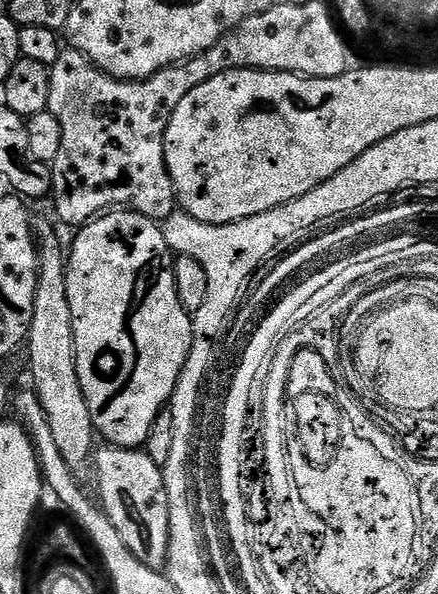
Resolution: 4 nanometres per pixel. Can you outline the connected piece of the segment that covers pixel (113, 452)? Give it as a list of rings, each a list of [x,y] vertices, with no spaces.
[[[107,444],[94,455],[93,478],[99,481],[97,498],[101,509],[129,552],[141,564],[162,571],[169,556],[169,496],[165,496],[163,467],[153,464],[142,449],[126,450]]]

